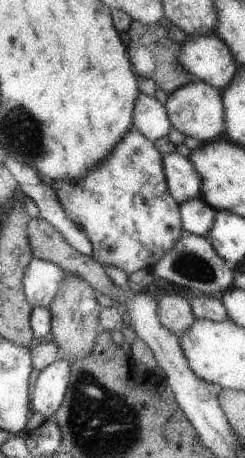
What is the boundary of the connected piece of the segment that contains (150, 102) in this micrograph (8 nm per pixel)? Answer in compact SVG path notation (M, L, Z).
M140 93L133 107L133 129L154 142L169 134L172 124L154 96Z

